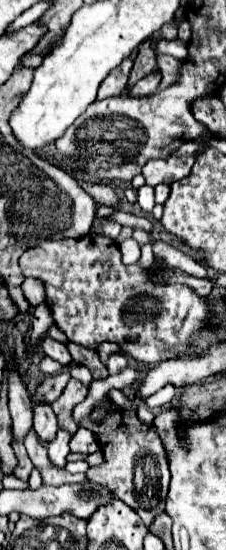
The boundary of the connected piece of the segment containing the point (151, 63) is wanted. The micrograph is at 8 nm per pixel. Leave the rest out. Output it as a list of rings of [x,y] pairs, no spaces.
[[[147,39],[145,43],[141,43],[139,47],[139,55],[135,59],[135,65],[131,69],[131,77],[129,77],[129,83],[127,87],[135,85],[141,77],[145,75],[151,75],[151,73],[157,73],[157,55],[155,55],[155,49],[153,49],[153,41]]]

